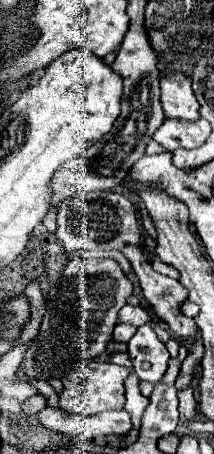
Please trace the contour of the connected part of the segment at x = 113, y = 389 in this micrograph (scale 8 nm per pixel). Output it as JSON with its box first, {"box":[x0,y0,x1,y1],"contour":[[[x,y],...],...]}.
{"box":[59,360,131,416],"contour":[[[87,360],[81,362],[73,372],[63,378],[63,392],[59,394],[59,408],[67,414],[83,414],[93,416],[103,410],[121,410],[125,404],[125,380],[131,370],[123,366],[115,366],[111,362]]]}

